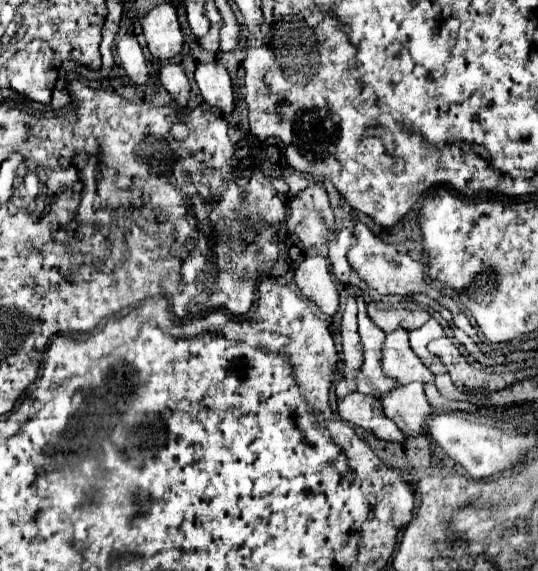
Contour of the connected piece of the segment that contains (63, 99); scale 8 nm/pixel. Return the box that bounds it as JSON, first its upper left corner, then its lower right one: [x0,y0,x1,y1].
[46,79,71,110]

